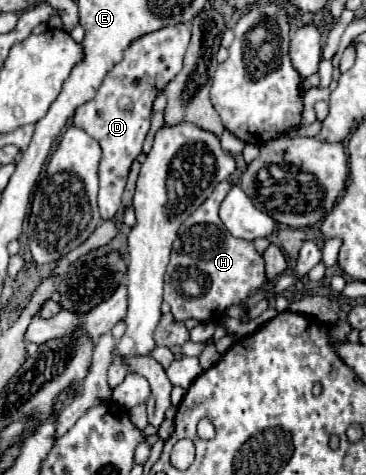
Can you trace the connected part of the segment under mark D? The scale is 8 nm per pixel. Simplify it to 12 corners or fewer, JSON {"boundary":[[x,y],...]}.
{"boundary":[[186,25],[132,41],[72,123],[102,147],[112,219],[150,129],[158,81],[182,69]]}

